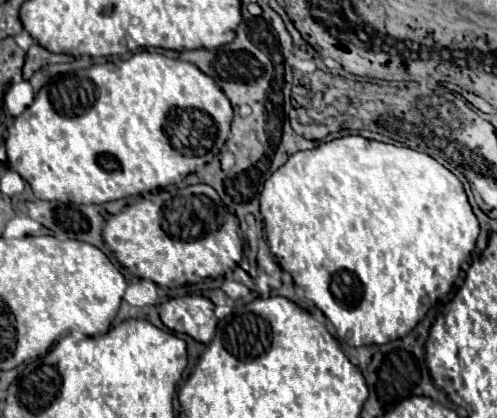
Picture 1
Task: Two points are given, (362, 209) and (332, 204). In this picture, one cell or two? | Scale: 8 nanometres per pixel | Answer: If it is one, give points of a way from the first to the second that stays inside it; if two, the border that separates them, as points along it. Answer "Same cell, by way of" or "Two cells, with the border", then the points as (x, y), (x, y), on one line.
Same cell, by way of (340, 211)

